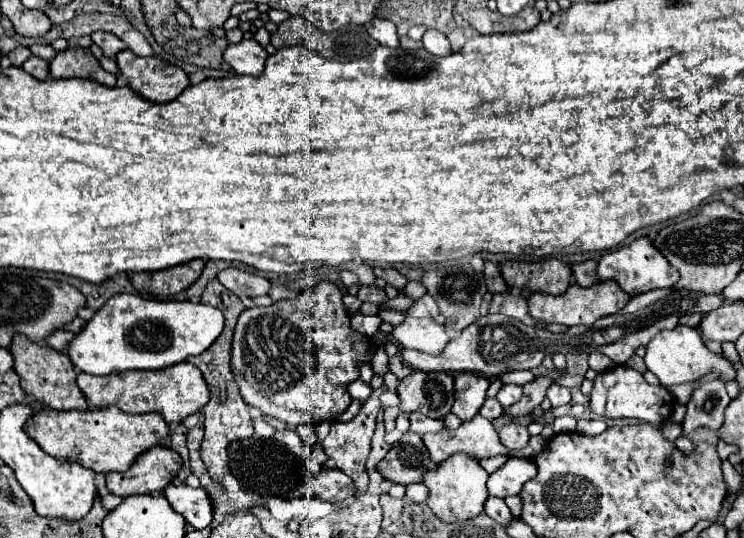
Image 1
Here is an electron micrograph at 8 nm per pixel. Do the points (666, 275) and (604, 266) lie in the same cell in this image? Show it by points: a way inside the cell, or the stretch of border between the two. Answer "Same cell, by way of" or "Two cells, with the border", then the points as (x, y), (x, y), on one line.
Same cell, by way of (607, 260)

